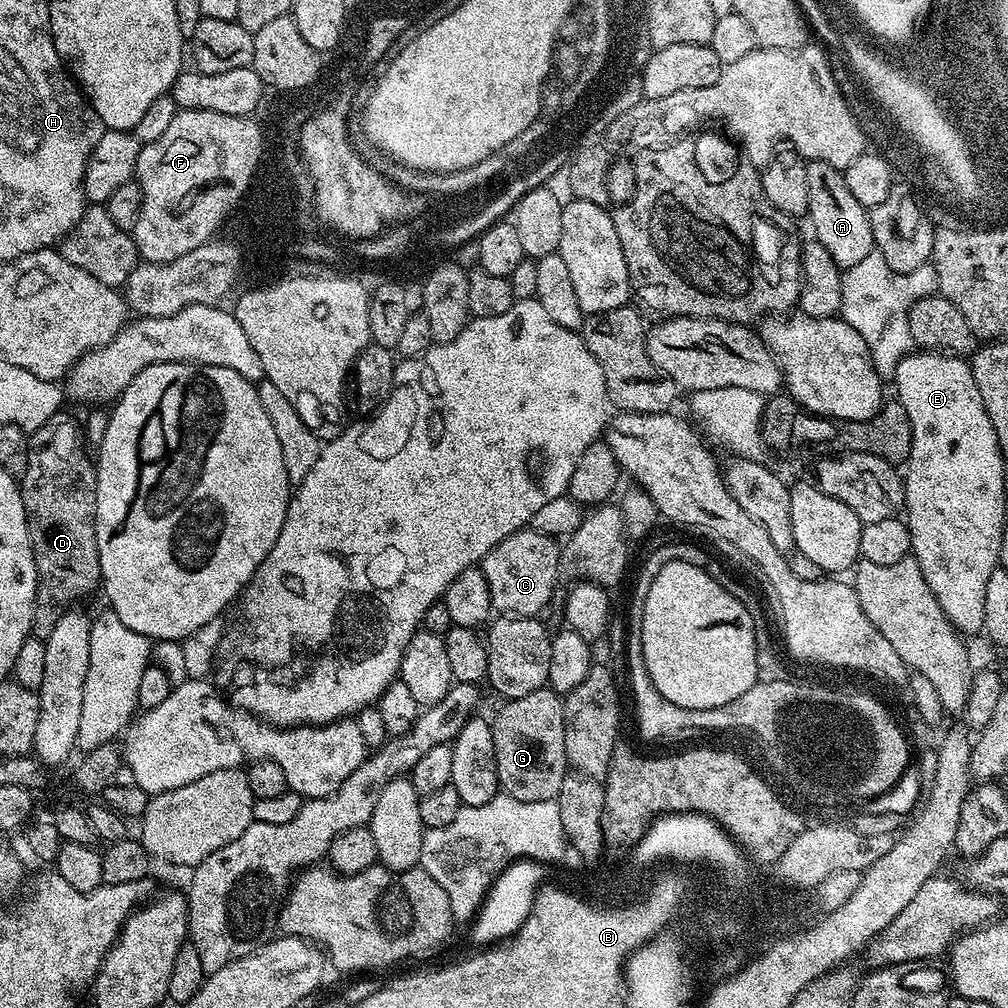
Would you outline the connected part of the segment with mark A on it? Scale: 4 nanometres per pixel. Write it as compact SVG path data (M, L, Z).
M809 160L806 166L806 186L810 189L807 223L812 223L811 235L822 242L836 265L842 270L862 262L875 249L874 220L869 209L858 202L846 186L843 171L821 160Z

